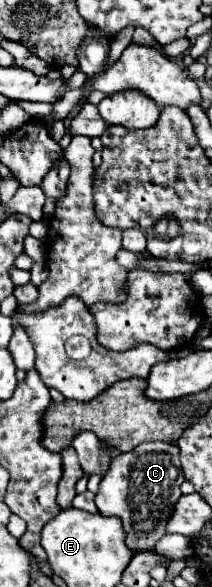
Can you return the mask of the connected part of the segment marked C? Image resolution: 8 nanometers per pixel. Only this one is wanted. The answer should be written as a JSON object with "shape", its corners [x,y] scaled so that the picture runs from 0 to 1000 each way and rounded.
{"shape":[[[670,753],[613,770],[566,773],[528,787],[509,807],[472,821],[453,842],[462,872],[491,879],[557,879],[594,906],[594,930],[623,940],[717,937],[726,927],[783,910],[783,893],[811,879],[821,859],[858,845],[849,825],[868,804],[849,794],[840,760],[802,753]]]}

